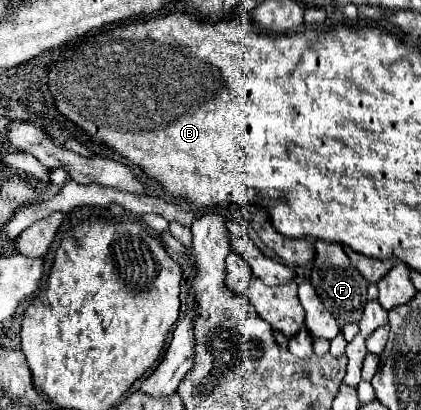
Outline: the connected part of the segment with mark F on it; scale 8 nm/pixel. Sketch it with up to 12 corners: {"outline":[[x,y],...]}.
{"outline":[[315,241],[311,283],[337,323],[357,323],[367,285],[339,243]]}

